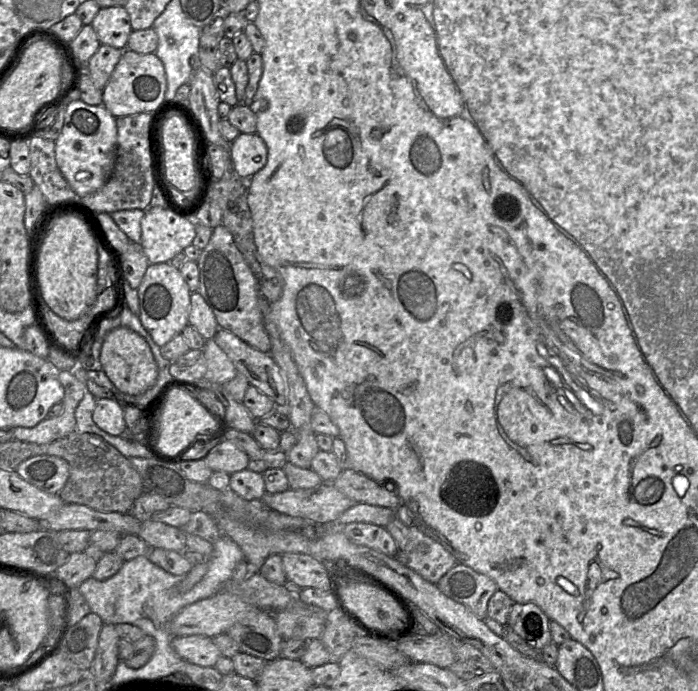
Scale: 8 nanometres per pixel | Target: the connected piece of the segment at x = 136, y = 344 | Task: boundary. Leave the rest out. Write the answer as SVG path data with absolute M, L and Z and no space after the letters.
M128 327L111 330L103 342L100 352L103 371L122 393L140 395L151 388L158 377L158 367L147 341Z

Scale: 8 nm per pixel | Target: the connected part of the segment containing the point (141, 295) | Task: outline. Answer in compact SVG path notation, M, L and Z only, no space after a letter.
M169 262L149 264L137 292L140 321L159 347L180 334L189 324L188 316L192 292L180 270Z

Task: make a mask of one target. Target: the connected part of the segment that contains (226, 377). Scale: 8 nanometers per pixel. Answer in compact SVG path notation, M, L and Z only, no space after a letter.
M214 339L206 340L202 351L206 360L203 379L224 385L236 376L236 367Z

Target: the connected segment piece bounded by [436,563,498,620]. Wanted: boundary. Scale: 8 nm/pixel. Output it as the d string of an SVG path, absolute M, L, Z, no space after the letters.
M456 563L436 585L443 594L465 605L482 620L488 617L488 602L498 589L493 579L462 563Z

